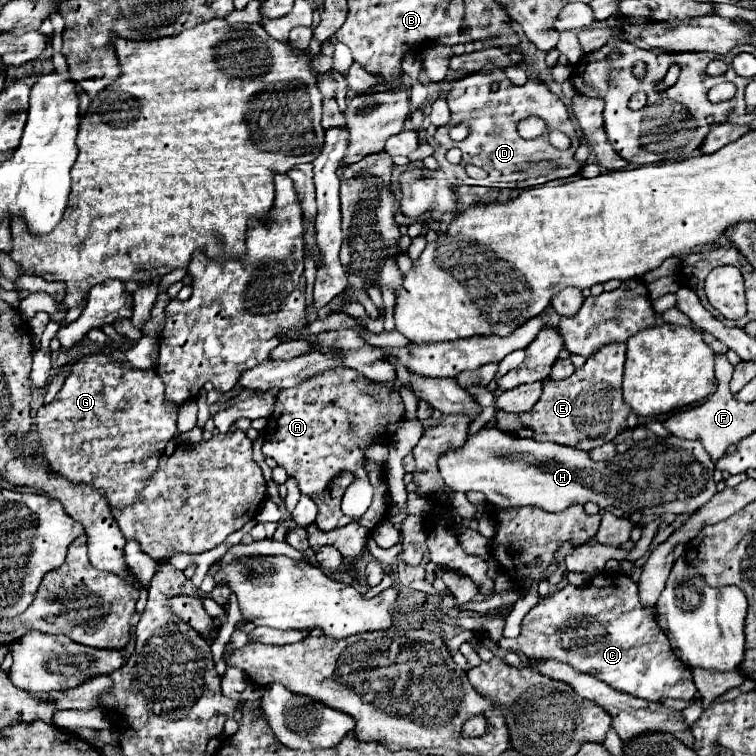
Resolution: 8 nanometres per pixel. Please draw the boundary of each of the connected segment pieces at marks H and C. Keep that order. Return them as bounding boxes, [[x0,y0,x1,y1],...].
[[439,427,715,515],[513,573,697,701]]

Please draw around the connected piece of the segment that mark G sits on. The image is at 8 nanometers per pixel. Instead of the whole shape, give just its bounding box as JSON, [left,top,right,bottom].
[35,355,177,509]

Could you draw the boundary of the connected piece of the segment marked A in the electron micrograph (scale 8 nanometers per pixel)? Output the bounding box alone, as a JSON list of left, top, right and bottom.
[263,367,405,495]

